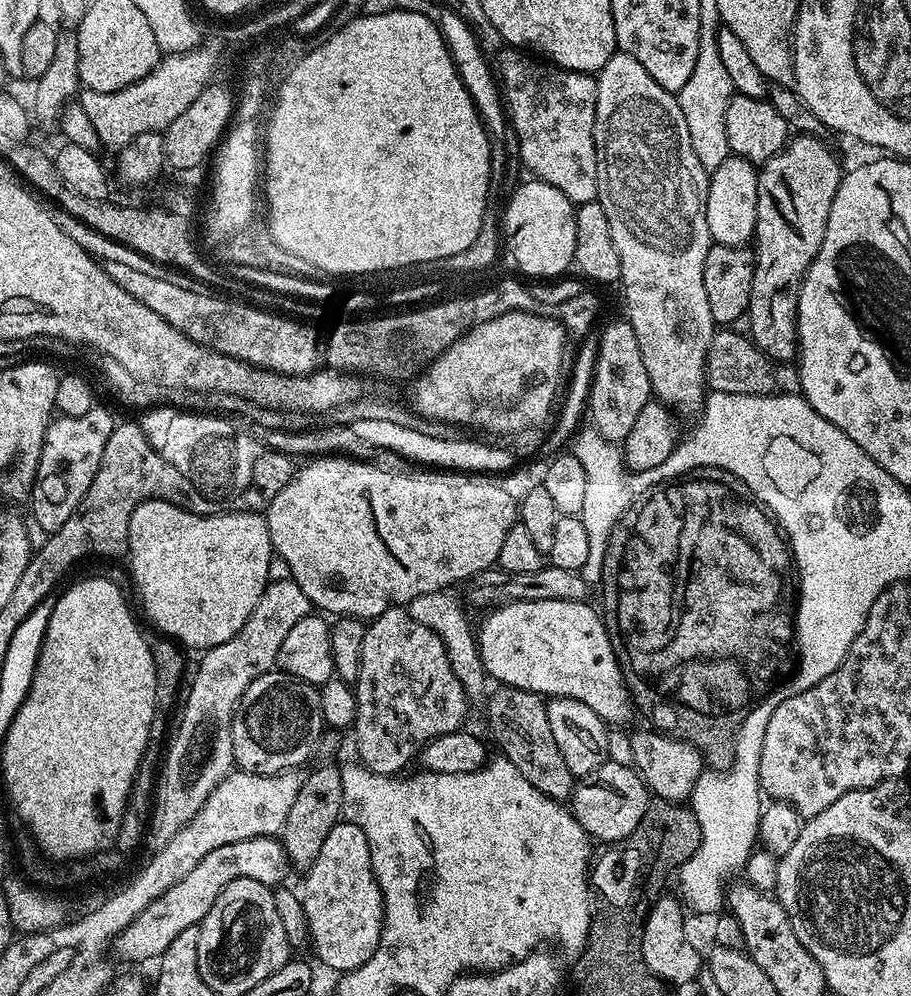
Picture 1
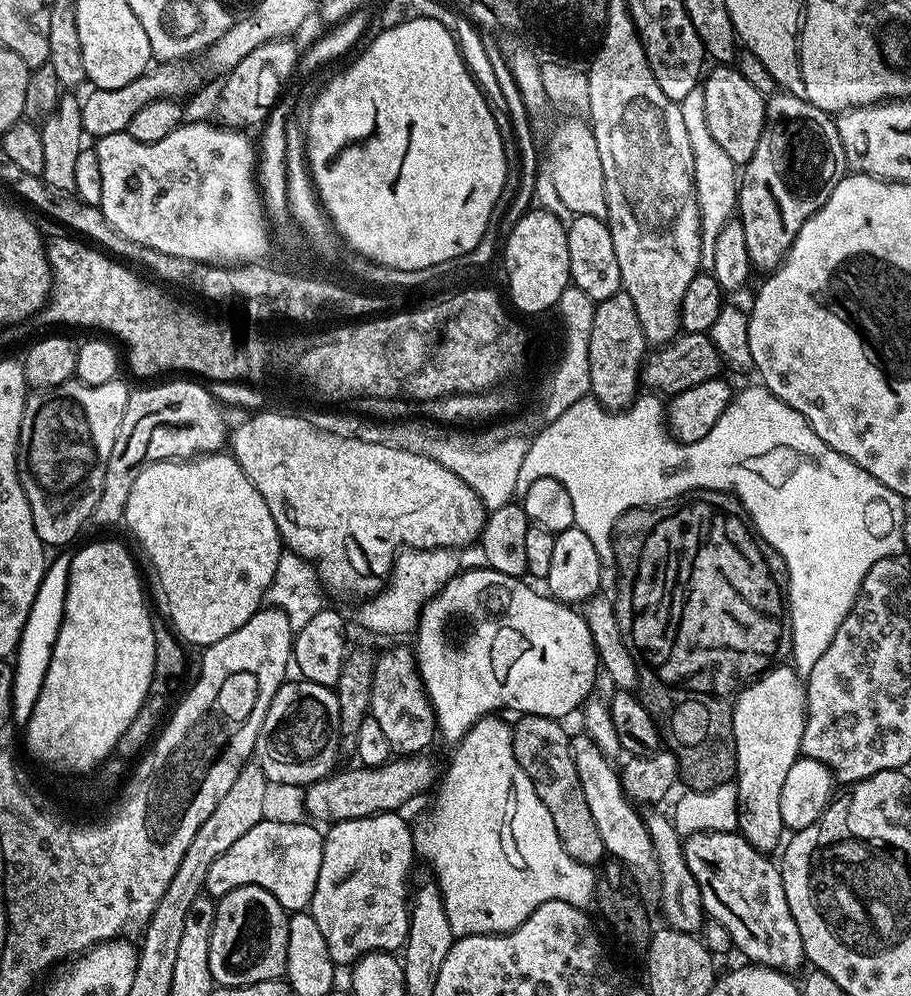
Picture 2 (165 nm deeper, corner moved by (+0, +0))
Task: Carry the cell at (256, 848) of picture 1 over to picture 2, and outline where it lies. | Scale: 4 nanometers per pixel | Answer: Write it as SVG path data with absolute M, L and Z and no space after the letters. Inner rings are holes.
M259 820L253 828L246 830L246 834L242 834L242 838L238 838L238 842L234 842L234 846L230 846L230 850L226 850L226 854L222 854L222 858L215 860L214 866L210 866L204 892L213 898L219 898L238 886L262 886L262 890L278 898L285 912L293 914L305 911L311 905L314 886L318 886L318 870L322 870L323 849L324 832L315 823L291 824Z

